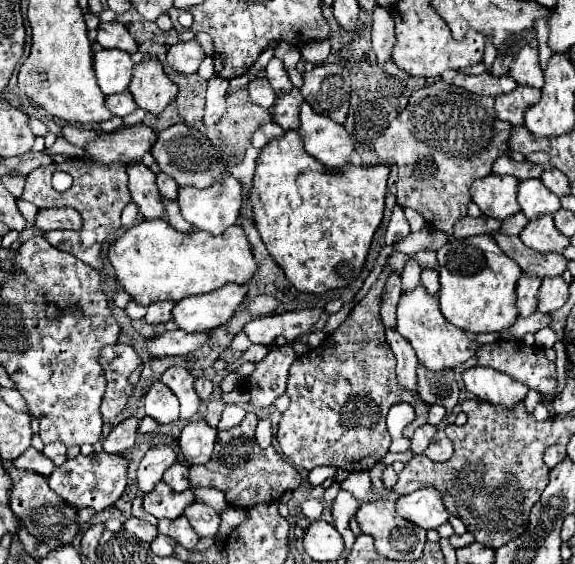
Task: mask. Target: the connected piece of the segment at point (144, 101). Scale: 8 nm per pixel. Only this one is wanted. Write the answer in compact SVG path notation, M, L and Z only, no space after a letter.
M147 59L135 65L129 91L141 109L159 115L167 107L167 103L175 99L179 89L165 75L163 65L157 59Z

